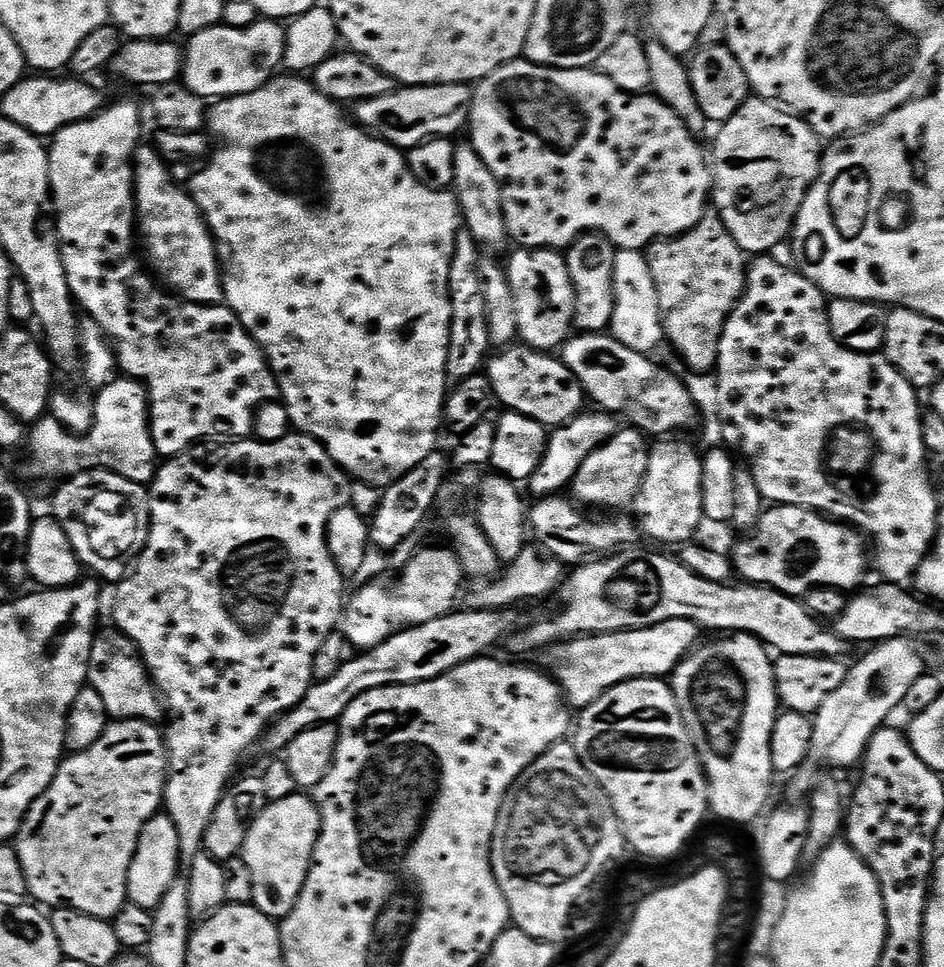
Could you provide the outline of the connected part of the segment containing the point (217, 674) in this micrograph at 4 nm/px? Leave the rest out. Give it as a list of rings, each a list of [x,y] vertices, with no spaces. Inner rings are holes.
[[[289,434],[282,438],[281,441],[266,442],[257,438],[236,438],[231,442],[212,442],[207,446],[193,446],[187,452],[182,452],[178,456],[165,459],[163,463],[156,469],[155,475],[152,477],[150,487],[148,488],[148,497],[150,498],[150,530],[148,531],[148,544],[142,550],[142,554],[136,559],[135,565],[131,572],[115,585],[116,601],[112,604],[112,616],[115,627],[121,632],[125,632],[133,642],[136,643],[136,648],[140,652],[140,656],[144,659],[144,665],[148,667],[148,675],[152,678],[152,683],[156,685],[161,697],[162,703],[166,709],[167,724],[166,727],[166,743],[168,745],[168,781],[164,787],[164,803],[163,811],[174,822],[174,830],[178,830],[178,842],[180,843],[180,859],[184,862],[190,862],[195,856],[201,852],[204,846],[204,835],[210,826],[210,820],[214,818],[214,812],[218,810],[220,800],[223,799],[224,793],[228,791],[233,783],[234,777],[237,775],[236,767],[244,760],[244,755],[251,750],[252,747],[261,743],[262,737],[279,716],[283,716],[294,706],[298,706],[298,702],[302,702],[302,698],[306,698],[308,691],[312,689],[314,677],[314,658],[318,654],[318,650],[322,650],[322,642],[326,642],[326,638],[330,638],[332,632],[337,631],[338,625],[341,623],[346,607],[346,591],[344,592],[344,584],[346,577],[340,573],[338,566],[334,566],[334,558],[330,558],[330,550],[326,542],[326,530],[330,518],[338,510],[349,507],[352,501],[353,481],[350,479],[347,472],[340,468],[334,462],[334,458],[330,458],[330,454],[321,444],[312,436],[303,434]]]

